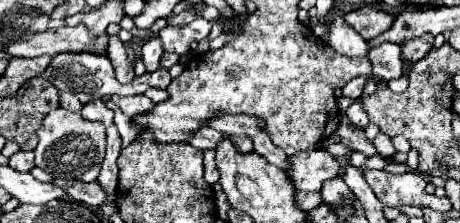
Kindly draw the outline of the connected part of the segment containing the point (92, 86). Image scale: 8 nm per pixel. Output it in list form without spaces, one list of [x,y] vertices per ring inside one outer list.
[[[60,53],[52,59],[48,69],[40,77],[54,83],[54,87],[58,91],[74,93],[82,103],[102,99],[104,95],[136,95],[136,93],[144,93],[148,87],[166,89],[170,85],[170,79],[172,79],[166,69],[158,69],[154,73],[144,73],[142,77],[134,79],[128,85],[120,85],[114,77],[114,69],[112,69],[110,61],[104,59],[102,55],[94,55],[94,53]]]

